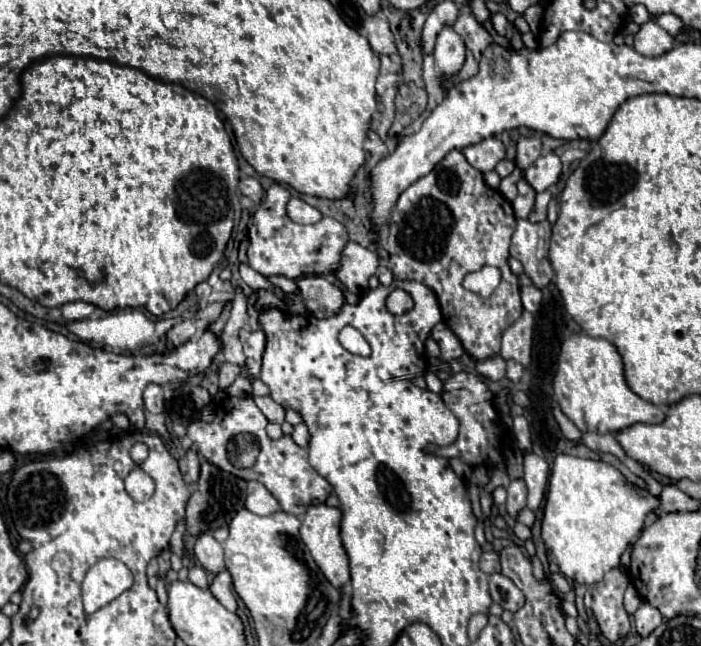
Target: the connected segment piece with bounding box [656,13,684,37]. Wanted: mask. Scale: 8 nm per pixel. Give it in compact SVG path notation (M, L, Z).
M666 13L666 15L658 15L656 17L656 23L662 27L662 29L666 29L672 37L684 27L684 23L680 21L680 17L676 17L676 15L672 15L672 13Z

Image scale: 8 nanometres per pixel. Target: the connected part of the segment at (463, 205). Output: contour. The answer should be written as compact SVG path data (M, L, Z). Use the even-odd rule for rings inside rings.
M452 151L430 175L418 179L400 195L386 225L386 249L394 277L420 281L436 293L444 323L456 333L468 355L478 361L498 355L502 333L524 311L518 277L508 265L508 249L516 225L512 203L496 189L490 189L482 173L468 165L460 151ZM482 265L494 265L502 271L502 303L488 303L484 297L462 287L464 275Z

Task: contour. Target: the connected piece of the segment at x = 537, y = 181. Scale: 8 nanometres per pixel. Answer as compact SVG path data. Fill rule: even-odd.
M546 153L540 159L536 159L534 165L530 165L524 173L526 181L536 191L546 191L548 187L556 185L562 175L562 161L556 153Z

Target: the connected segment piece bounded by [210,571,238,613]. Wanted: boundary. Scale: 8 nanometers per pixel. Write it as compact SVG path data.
M222 571L222 573L216 575L214 583L210 585L210 591L214 593L214 597L216 597L228 611L236 613L236 611L238 611L238 603L236 603L234 593L230 591L230 583L232 583L230 573L228 573L228 571Z

